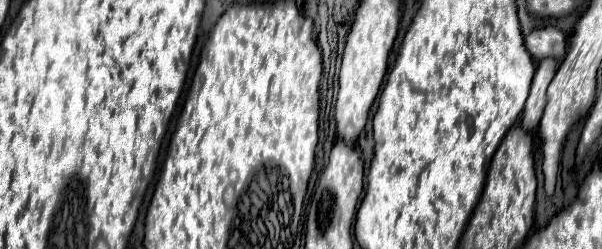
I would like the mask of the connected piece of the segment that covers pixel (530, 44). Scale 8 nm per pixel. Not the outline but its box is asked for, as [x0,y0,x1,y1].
[524,26,566,62]

